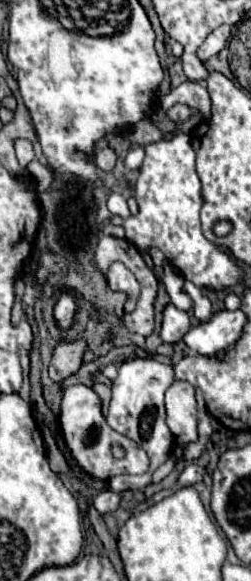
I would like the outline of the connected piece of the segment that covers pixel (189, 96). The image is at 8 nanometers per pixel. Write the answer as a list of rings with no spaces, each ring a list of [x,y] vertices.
[[[186,81],[186,83],[178,85],[176,89],[172,89],[168,95],[160,97],[160,107],[162,107],[164,111],[168,111],[168,109],[170,109],[172,105],[176,105],[176,103],[186,103],[186,105],[190,105],[194,111],[200,111],[200,113],[206,117],[206,121],[210,119],[210,105],[212,105],[210,95],[208,95],[208,91],[206,91],[204,87],[200,87],[198,83]]]

